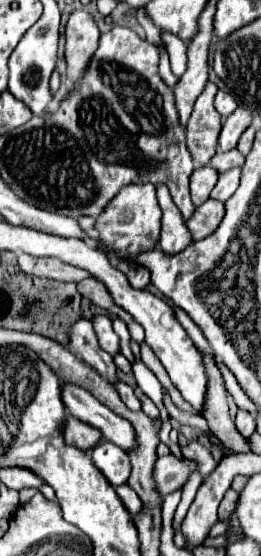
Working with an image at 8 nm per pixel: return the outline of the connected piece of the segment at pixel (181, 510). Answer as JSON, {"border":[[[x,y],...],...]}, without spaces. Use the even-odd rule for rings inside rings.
{"border":[[[193,472],[186,484],[182,489],[181,500],[177,506],[177,509],[173,518],[173,528],[175,533],[181,531],[182,522],[187,514],[187,511],[193,502],[199,486],[202,484],[203,479],[199,472]]]}

